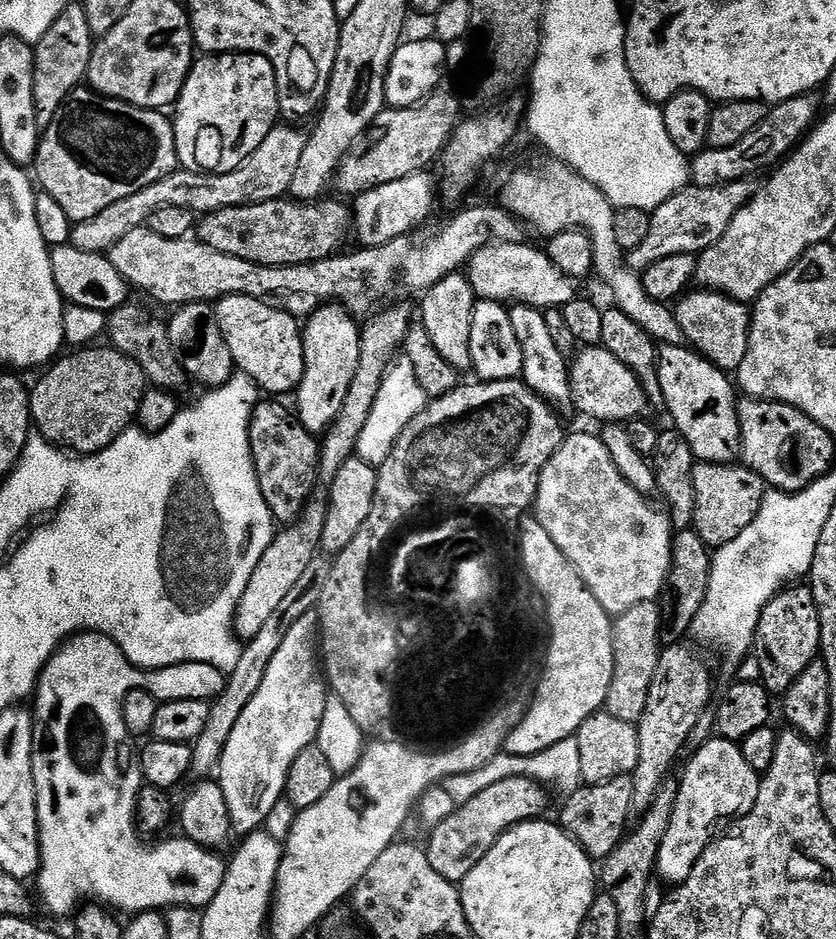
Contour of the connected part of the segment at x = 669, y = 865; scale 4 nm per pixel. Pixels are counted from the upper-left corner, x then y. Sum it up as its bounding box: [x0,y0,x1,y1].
[654,738,761,886]

